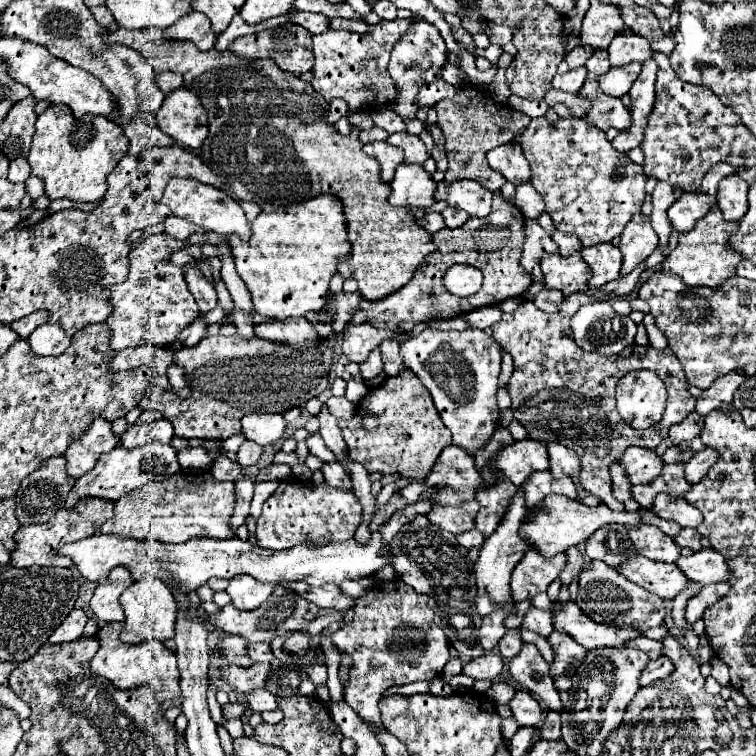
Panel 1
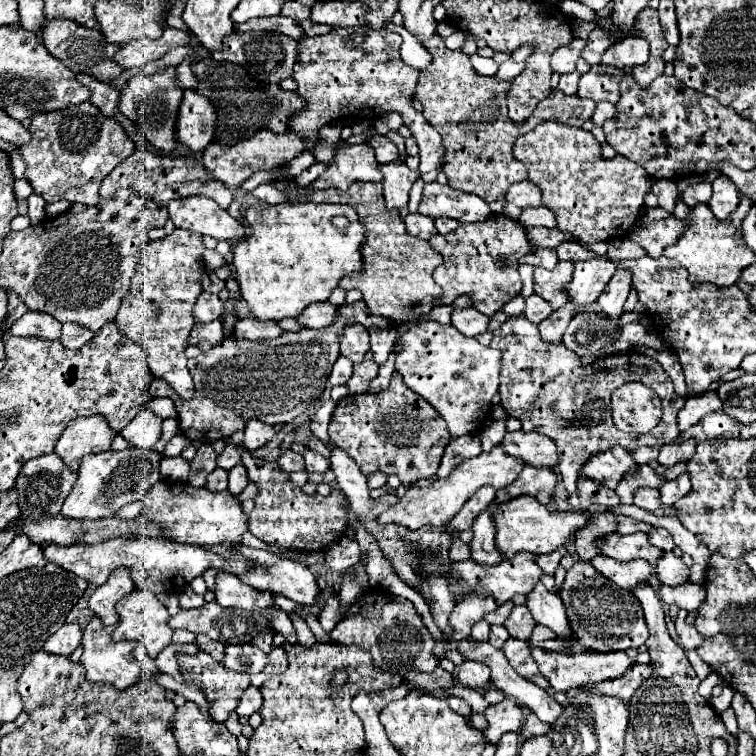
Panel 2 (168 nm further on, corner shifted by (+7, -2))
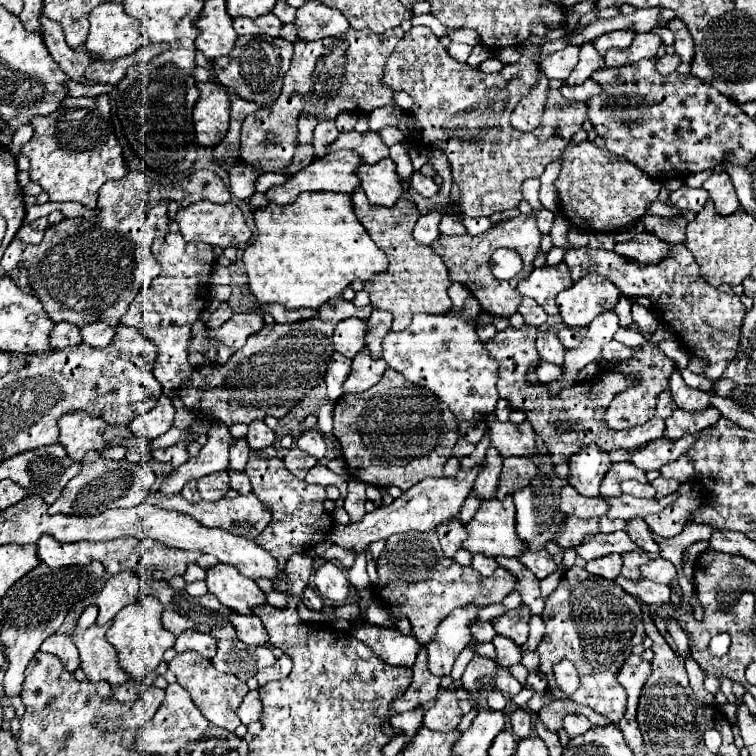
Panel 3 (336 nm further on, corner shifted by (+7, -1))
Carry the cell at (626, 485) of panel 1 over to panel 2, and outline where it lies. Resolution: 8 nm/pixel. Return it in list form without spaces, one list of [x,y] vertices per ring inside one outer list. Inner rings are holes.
[[[581,479],[577,481],[577,493],[571,493],[567,503],[571,505],[573,511],[583,511],[587,513],[587,509],[591,505],[607,505],[607,507],[617,507],[619,505],[619,497],[613,489],[607,489],[591,479]]]

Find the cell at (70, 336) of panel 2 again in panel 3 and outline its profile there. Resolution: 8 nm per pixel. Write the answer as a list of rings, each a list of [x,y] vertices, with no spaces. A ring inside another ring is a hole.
[[[99,322],[81,326],[79,330],[81,330],[81,338],[83,338],[85,344],[89,344],[89,346],[99,346],[99,348],[103,348],[105,344],[109,344],[111,338],[113,338],[113,332],[115,332],[115,330],[111,330],[111,326],[99,324]]]

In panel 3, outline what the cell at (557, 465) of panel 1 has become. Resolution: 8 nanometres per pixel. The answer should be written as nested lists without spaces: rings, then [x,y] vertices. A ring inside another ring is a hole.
[[[491,416],[489,434],[491,434],[493,448],[497,448],[503,458],[509,458],[509,456],[535,458],[537,456],[535,432],[529,422],[511,424],[511,422],[499,422],[495,416]]]

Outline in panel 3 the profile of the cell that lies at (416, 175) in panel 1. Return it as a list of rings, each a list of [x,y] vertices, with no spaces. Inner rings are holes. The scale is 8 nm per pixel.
[[[385,158],[377,164],[363,164],[357,168],[361,176],[361,188],[365,190],[371,204],[393,206],[403,196],[403,182],[397,174],[393,160]]]

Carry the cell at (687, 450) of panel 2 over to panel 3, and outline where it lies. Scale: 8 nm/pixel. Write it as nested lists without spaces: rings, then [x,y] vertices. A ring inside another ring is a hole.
[[[683,454],[675,462],[669,462],[667,466],[663,466],[659,472],[663,478],[675,478],[679,482],[689,482],[693,478],[693,460],[687,454]]]

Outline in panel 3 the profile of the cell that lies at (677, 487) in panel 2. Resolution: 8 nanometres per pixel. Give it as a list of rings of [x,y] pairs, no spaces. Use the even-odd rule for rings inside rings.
[[[671,492],[663,498],[651,498],[651,500],[637,500],[633,496],[619,496],[619,498],[609,498],[609,518],[621,518],[621,520],[629,520],[629,518],[645,518],[647,514],[657,514],[663,512],[669,504],[673,504],[679,498],[679,492]]]

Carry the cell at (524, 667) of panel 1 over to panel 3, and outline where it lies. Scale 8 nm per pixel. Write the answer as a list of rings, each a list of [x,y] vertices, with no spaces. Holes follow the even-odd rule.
[[[495,636],[493,638],[493,644],[497,648],[497,662],[505,668],[511,668],[515,664],[521,662],[521,656],[523,656],[523,650],[519,644],[515,644],[513,640],[505,638],[505,636]]]

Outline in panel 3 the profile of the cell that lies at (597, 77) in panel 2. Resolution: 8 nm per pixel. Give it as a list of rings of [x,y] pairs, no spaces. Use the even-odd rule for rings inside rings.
[[[593,78],[585,80],[583,84],[579,86],[573,86],[573,88],[561,88],[561,94],[567,98],[567,100],[583,100],[587,102],[591,96],[595,94],[601,94],[601,84],[597,84]]]

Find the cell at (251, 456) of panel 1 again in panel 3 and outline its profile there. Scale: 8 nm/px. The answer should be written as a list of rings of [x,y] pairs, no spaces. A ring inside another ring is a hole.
[[[212,422],[209,429],[209,440],[201,448],[199,456],[189,458],[185,464],[181,464],[177,470],[171,472],[169,478],[165,478],[159,486],[161,492],[169,492],[167,496],[181,492],[181,488],[191,478],[201,478],[209,472],[227,470],[229,468],[229,430],[222,422]]]

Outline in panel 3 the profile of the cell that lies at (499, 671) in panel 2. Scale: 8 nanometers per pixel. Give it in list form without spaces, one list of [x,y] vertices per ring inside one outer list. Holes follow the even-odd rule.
[[[567,714],[563,718],[563,728],[567,730],[569,736],[579,736],[583,732],[587,732],[591,728],[591,722],[585,716],[577,716],[577,714]]]

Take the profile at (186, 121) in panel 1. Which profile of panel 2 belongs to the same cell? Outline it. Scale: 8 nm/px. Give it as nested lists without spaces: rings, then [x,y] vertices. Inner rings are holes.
[[[187,89],[179,107],[177,139],[191,151],[203,151],[213,141],[215,127],[217,111],[213,109],[213,103],[197,91]]]

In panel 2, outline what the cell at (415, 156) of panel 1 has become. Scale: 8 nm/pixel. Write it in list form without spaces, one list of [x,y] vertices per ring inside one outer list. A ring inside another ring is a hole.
[[[373,135],[373,139],[367,141],[367,145],[371,145],[375,149],[375,157],[377,161],[383,165],[383,163],[393,163],[393,161],[399,161],[399,155],[397,155],[397,147],[395,143],[391,143],[387,137],[383,135]]]

